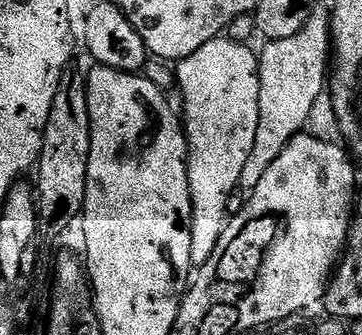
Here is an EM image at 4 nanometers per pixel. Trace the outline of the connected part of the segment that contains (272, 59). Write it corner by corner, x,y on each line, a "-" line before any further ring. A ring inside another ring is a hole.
309,30
301,31
298,35
275,39
267,42
267,47
260,51
260,81
262,82
262,96
260,97
260,125
256,129
256,145
248,157
248,165
244,165
241,186
252,189
268,173
268,165
280,157
280,153
292,141
294,135
303,130
302,127
310,119
318,98
324,95
328,87
328,56
332,51
332,39
329,34
310,35

